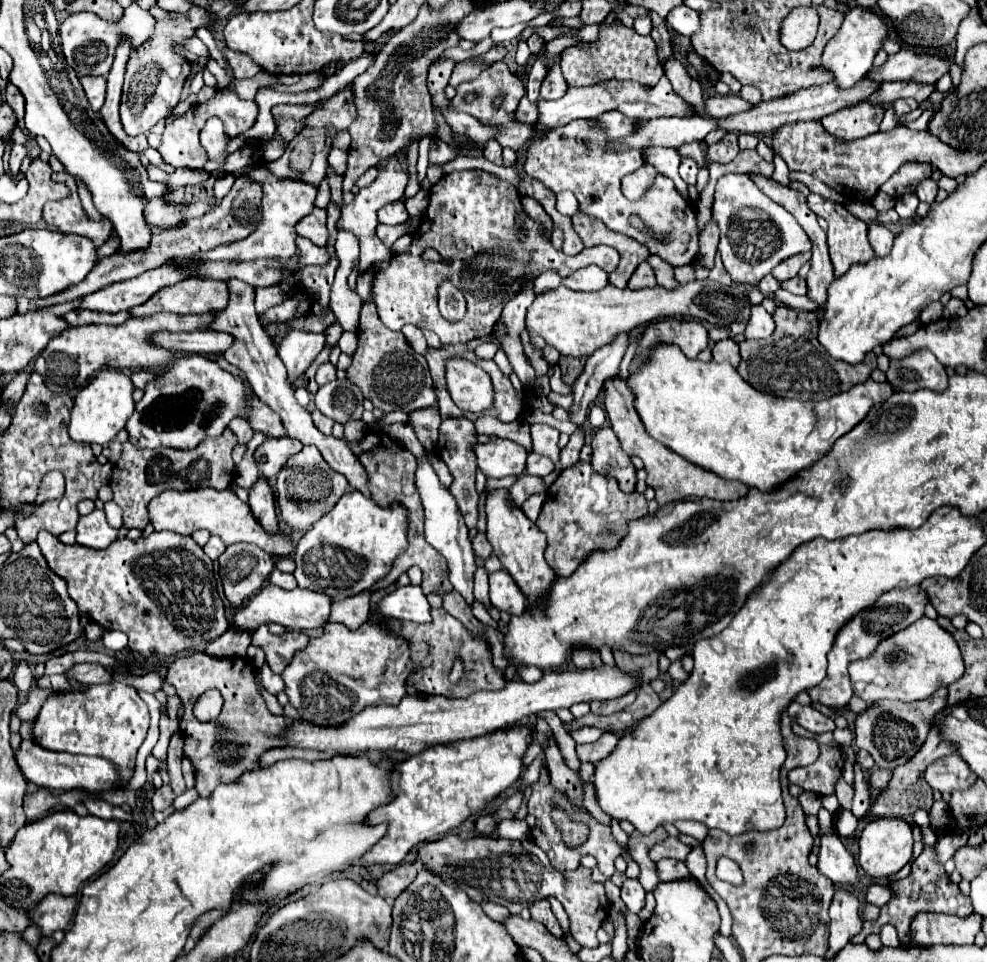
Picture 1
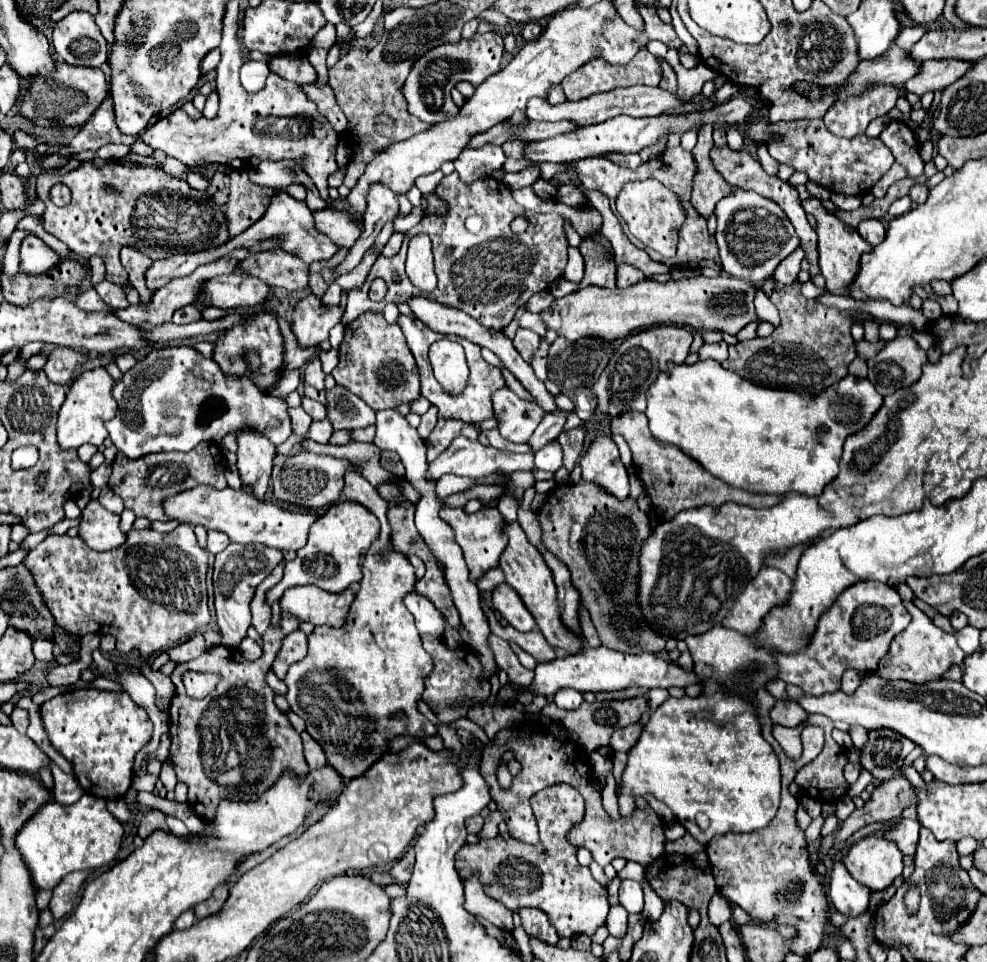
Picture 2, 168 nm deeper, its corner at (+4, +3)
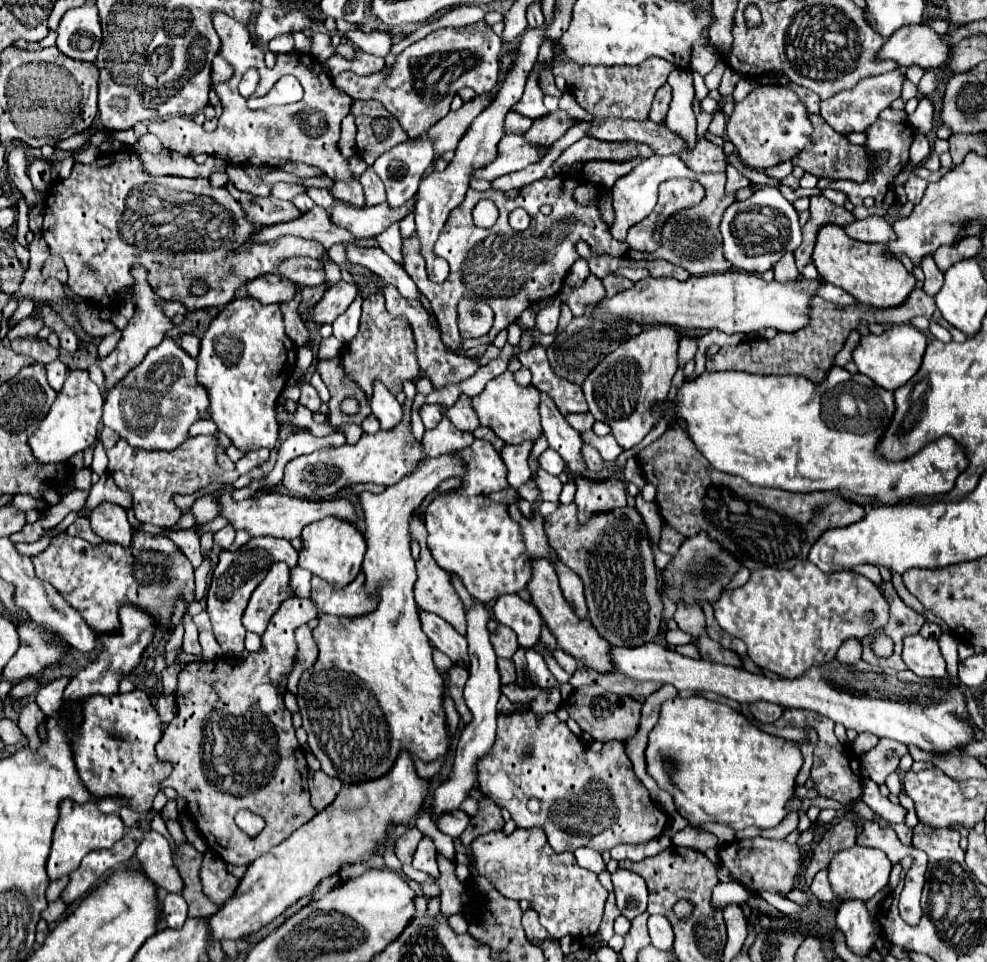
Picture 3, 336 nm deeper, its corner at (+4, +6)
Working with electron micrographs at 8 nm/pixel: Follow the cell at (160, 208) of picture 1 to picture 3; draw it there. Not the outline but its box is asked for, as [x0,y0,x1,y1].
[42,150,326,312]

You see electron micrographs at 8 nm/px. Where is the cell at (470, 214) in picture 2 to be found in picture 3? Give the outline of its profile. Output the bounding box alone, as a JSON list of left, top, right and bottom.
[402,174,704,348]

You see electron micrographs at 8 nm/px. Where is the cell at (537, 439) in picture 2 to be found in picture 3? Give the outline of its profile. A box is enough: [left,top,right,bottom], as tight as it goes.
[500,442,532,488]

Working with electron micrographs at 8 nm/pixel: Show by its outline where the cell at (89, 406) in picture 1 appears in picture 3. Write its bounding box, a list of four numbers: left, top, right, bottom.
[28,370,102,464]

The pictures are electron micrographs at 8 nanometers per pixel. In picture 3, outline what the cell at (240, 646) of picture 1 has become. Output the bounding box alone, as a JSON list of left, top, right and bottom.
[298,518,366,588]

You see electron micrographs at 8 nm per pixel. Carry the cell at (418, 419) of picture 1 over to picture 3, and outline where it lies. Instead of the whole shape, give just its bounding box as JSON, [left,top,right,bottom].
[420,404,442,430]

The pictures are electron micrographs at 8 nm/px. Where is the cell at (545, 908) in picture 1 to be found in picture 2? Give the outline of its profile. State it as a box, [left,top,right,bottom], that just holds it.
[520,909,558,945]

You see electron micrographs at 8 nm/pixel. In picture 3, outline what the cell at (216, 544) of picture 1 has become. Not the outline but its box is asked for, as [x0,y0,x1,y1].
[214,526,236,548]

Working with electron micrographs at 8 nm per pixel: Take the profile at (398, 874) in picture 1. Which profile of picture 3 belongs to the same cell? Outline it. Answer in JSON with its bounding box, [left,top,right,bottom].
[396,826,422,864]

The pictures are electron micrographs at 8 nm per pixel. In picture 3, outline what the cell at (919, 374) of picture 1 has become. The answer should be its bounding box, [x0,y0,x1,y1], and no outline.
[852,324,928,390]

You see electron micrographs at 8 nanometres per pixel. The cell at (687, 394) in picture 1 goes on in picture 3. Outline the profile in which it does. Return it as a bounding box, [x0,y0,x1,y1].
[674,368,968,506]

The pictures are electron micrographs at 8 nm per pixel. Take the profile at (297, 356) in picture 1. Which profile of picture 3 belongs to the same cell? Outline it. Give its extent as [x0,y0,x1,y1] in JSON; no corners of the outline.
[314,280,358,324]

